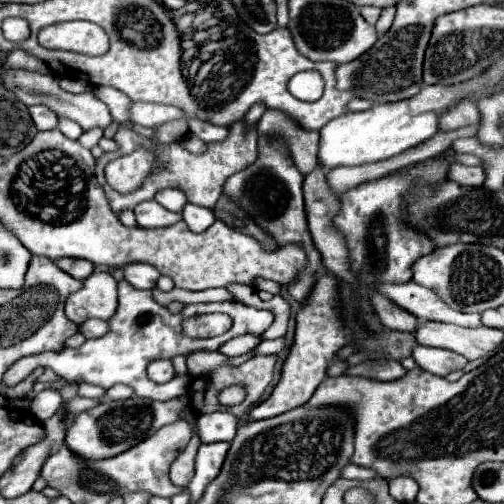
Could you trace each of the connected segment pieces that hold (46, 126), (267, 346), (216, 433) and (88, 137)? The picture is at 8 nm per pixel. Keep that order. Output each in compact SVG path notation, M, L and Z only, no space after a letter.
M30 106L30 116L38 130L52 130L58 126L56 114L46 106Z
M276 338L276 340L262 340L256 346L258 354L278 354L284 348L284 338Z
M226 412L200 414L196 420L196 434L204 444L212 442L230 442L236 434L238 420Z
M92 128L92 132L84 132L80 138L78 138L78 142L84 146L84 148L88 148L88 150L92 150L98 142L100 142L100 138L102 138L102 130L100 128Z

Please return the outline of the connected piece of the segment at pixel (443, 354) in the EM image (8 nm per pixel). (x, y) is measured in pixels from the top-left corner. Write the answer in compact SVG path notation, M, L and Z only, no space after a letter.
M416 346L412 352L412 358L422 370L428 370L430 374L436 376L446 376L454 370L462 370L466 366L466 358L450 352L450 350L440 350L440 348L428 348L428 346Z

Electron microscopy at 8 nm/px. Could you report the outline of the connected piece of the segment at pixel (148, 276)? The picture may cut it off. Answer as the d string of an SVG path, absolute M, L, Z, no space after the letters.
M128 264L124 266L124 278L138 290L152 290L160 278L160 272L148 264Z

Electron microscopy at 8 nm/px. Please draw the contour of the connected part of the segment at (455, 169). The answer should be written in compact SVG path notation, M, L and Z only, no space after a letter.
M452 164L448 168L448 180L454 180L462 186L472 186L480 188L484 184L484 170L480 166L462 166L462 164Z

